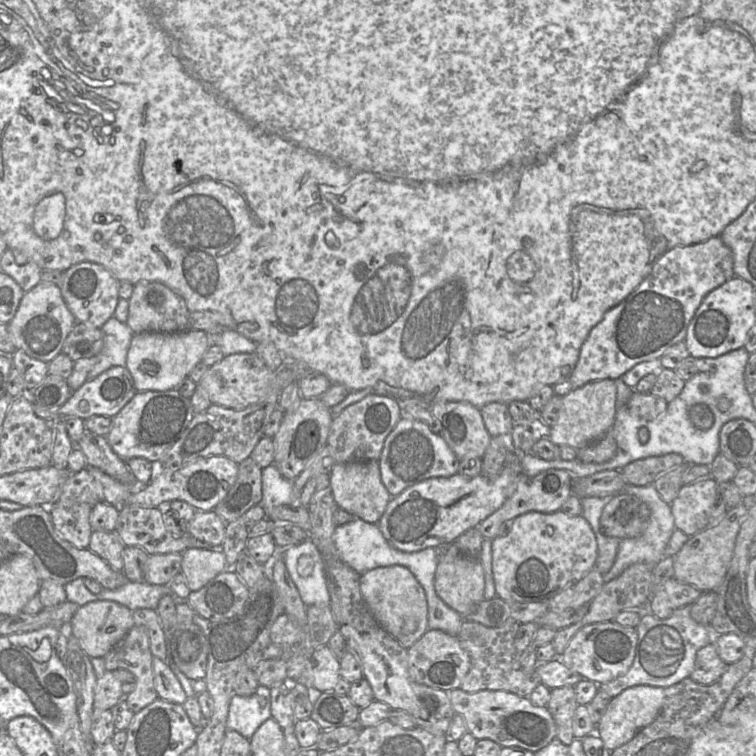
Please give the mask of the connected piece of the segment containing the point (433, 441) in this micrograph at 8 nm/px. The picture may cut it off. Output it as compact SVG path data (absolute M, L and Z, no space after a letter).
M402 415L387 436L377 460L381 480L391 495L397 496L406 488L434 477L449 477L458 473L459 459L441 435L435 434L422 423Z

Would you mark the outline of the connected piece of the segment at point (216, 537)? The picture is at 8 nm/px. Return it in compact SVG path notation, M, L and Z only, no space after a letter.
M195 510L193 517L187 521L187 534L213 546L221 546L225 535L226 522L213 510Z

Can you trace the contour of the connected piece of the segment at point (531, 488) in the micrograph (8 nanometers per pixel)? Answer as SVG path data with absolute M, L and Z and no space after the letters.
M549 469L540 472L534 477L521 474L515 491L498 510L478 525L479 531L484 538L493 539L499 536L500 526L505 521L511 521L517 516L531 511L551 513L560 510L562 505L572 495L572 480L571 474L562 469Z

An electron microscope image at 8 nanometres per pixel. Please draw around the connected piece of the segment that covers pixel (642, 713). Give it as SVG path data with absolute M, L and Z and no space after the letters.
M636 685L611 698L606 710L596 725L597 733L609 751L630 741L636 733L651 724L664 703L664 688L651 685Z

